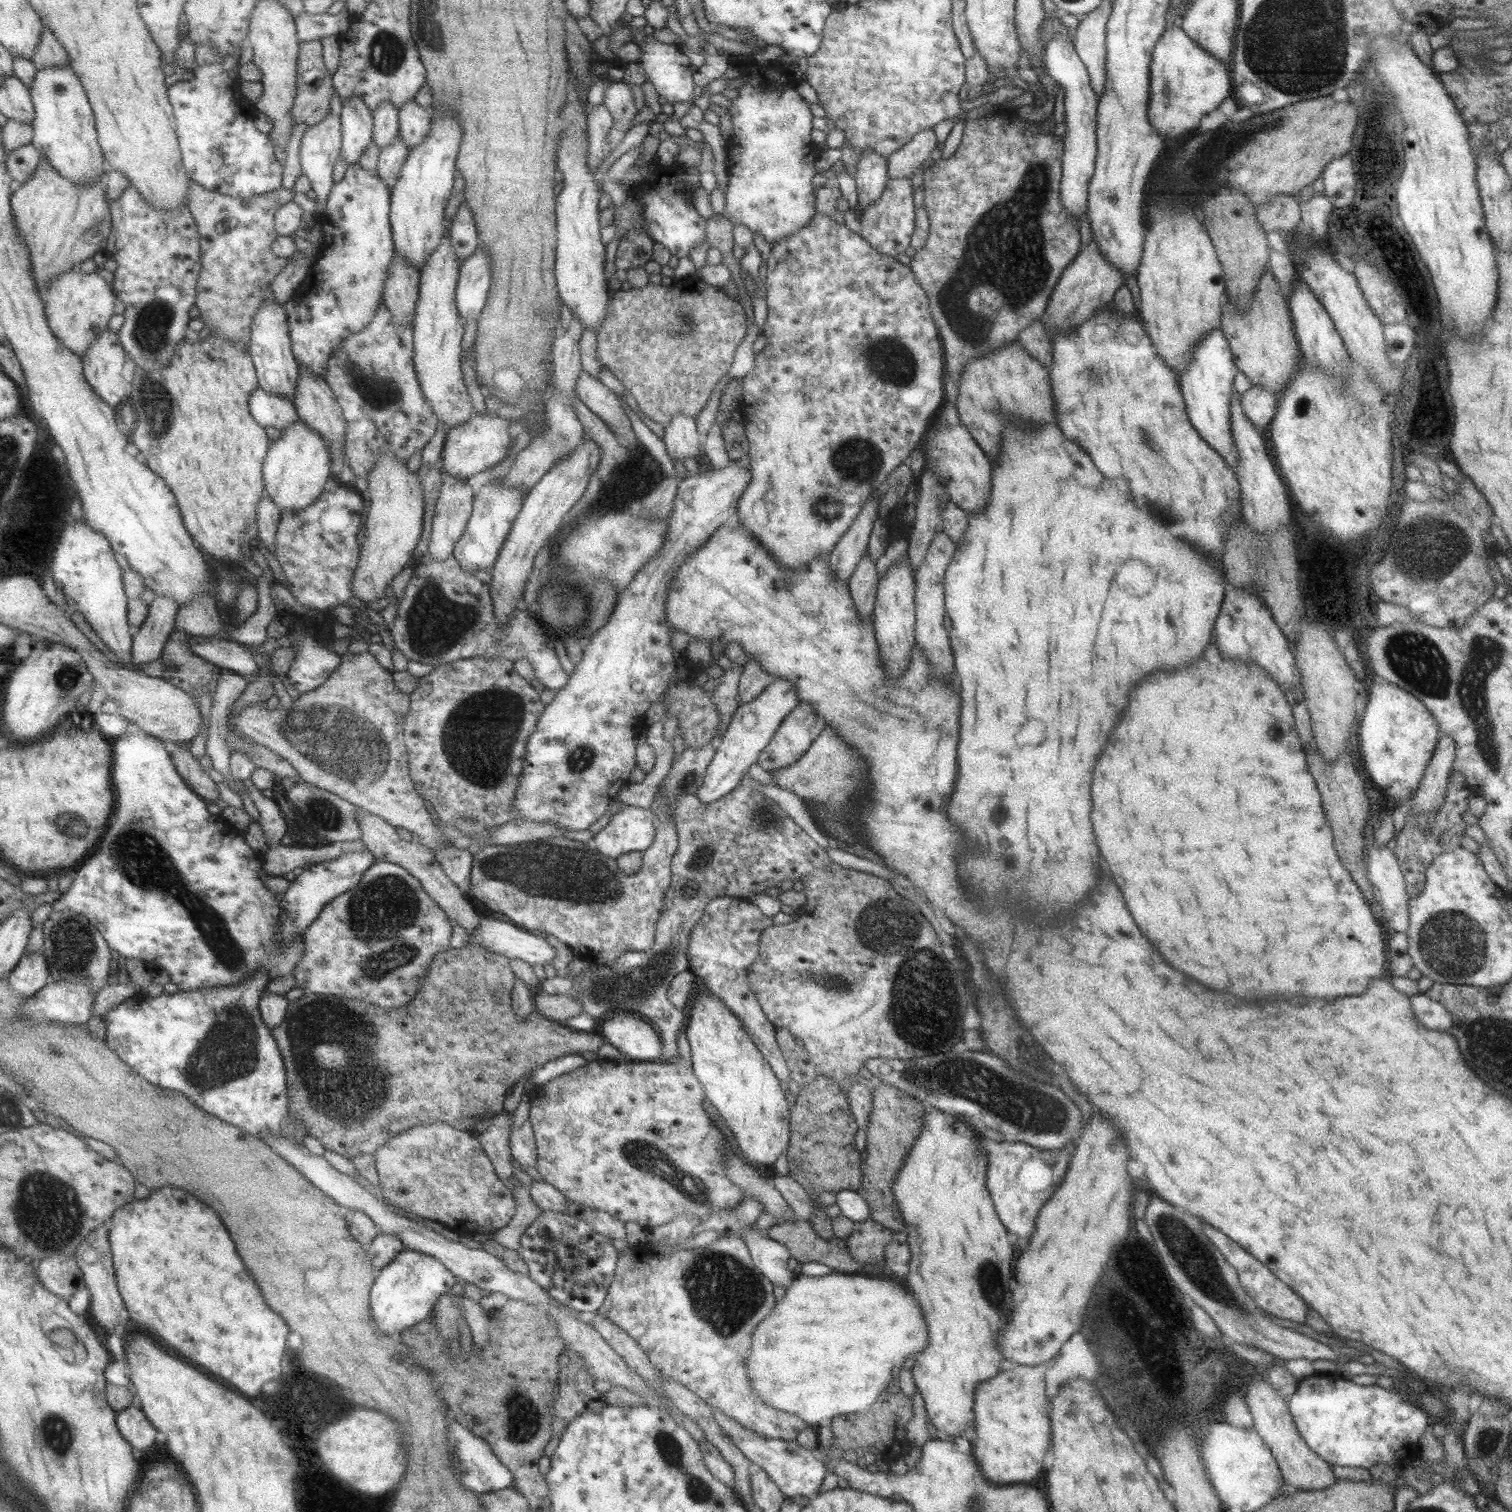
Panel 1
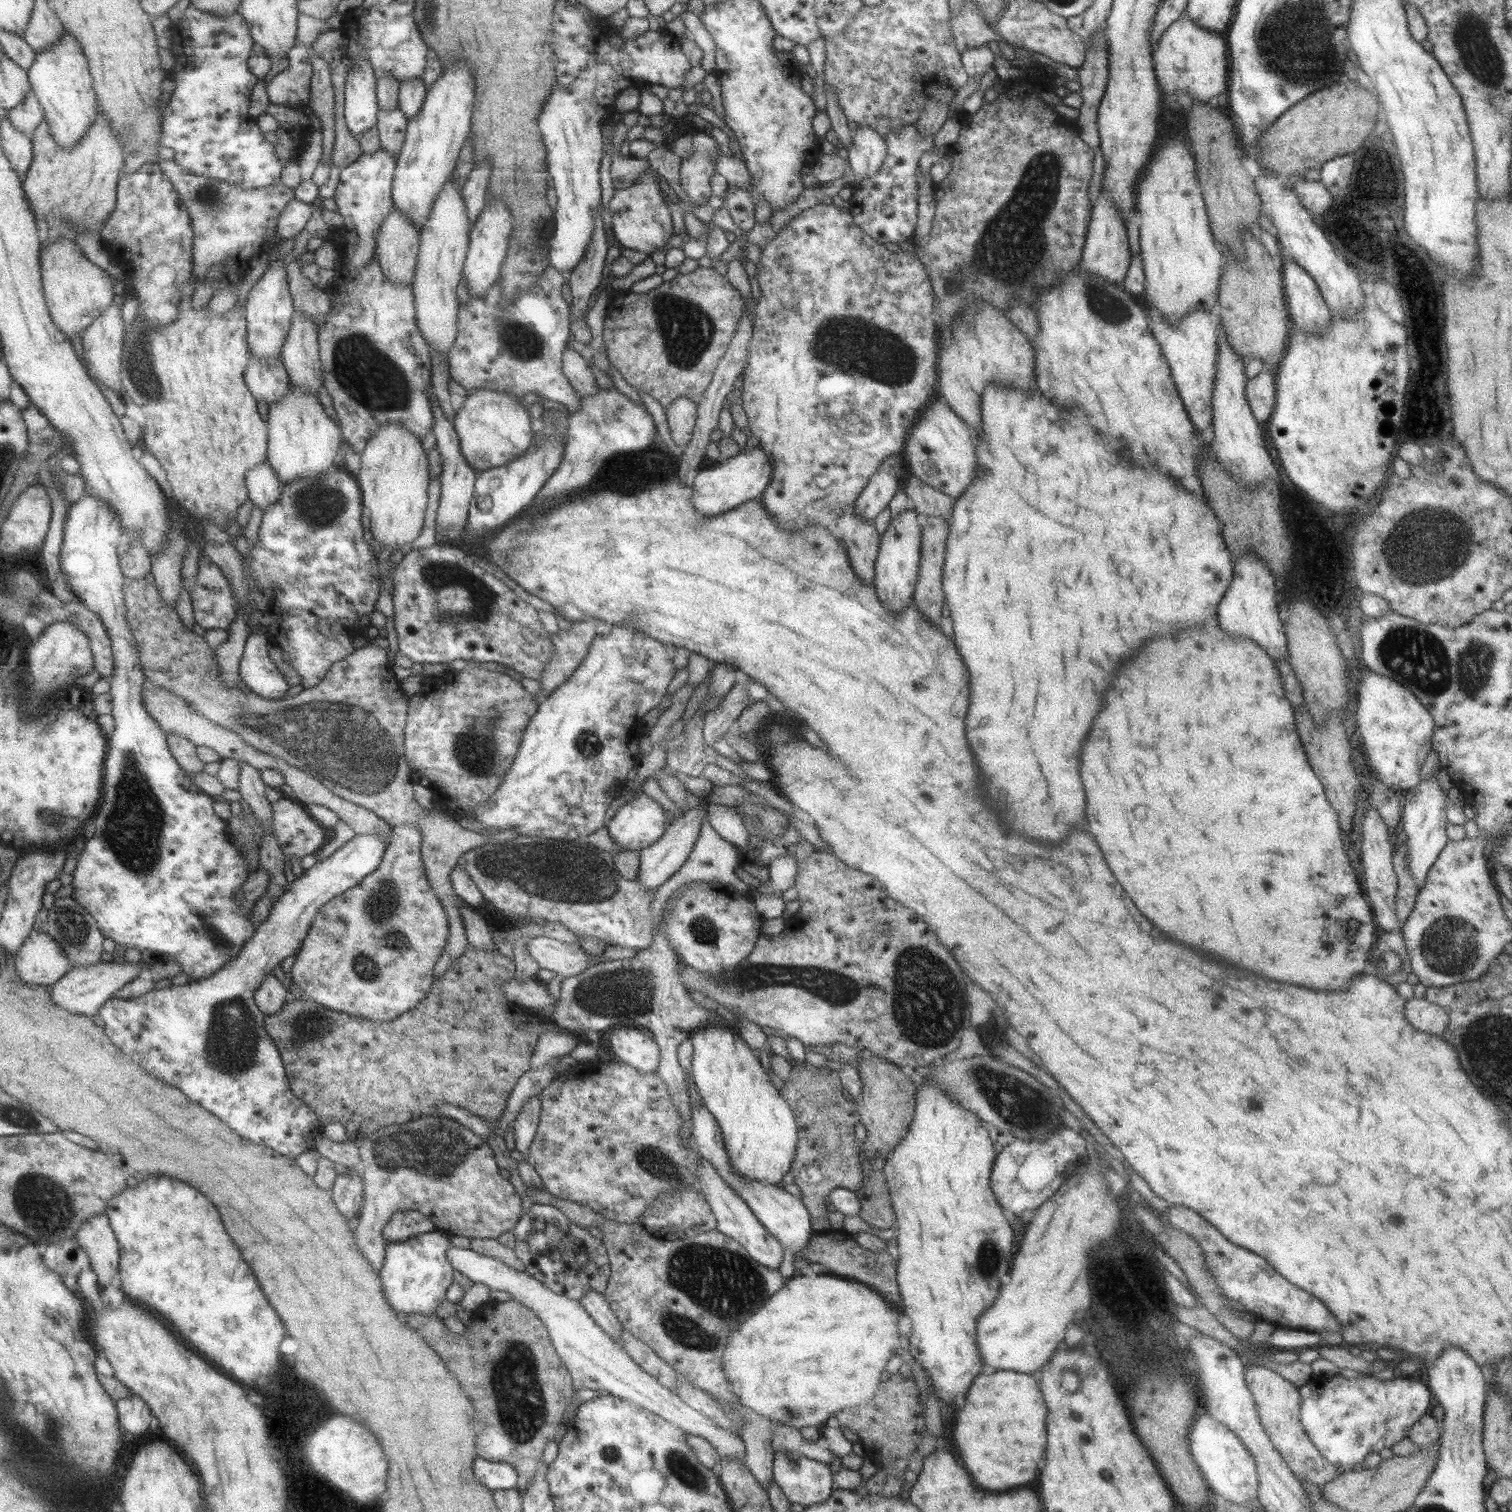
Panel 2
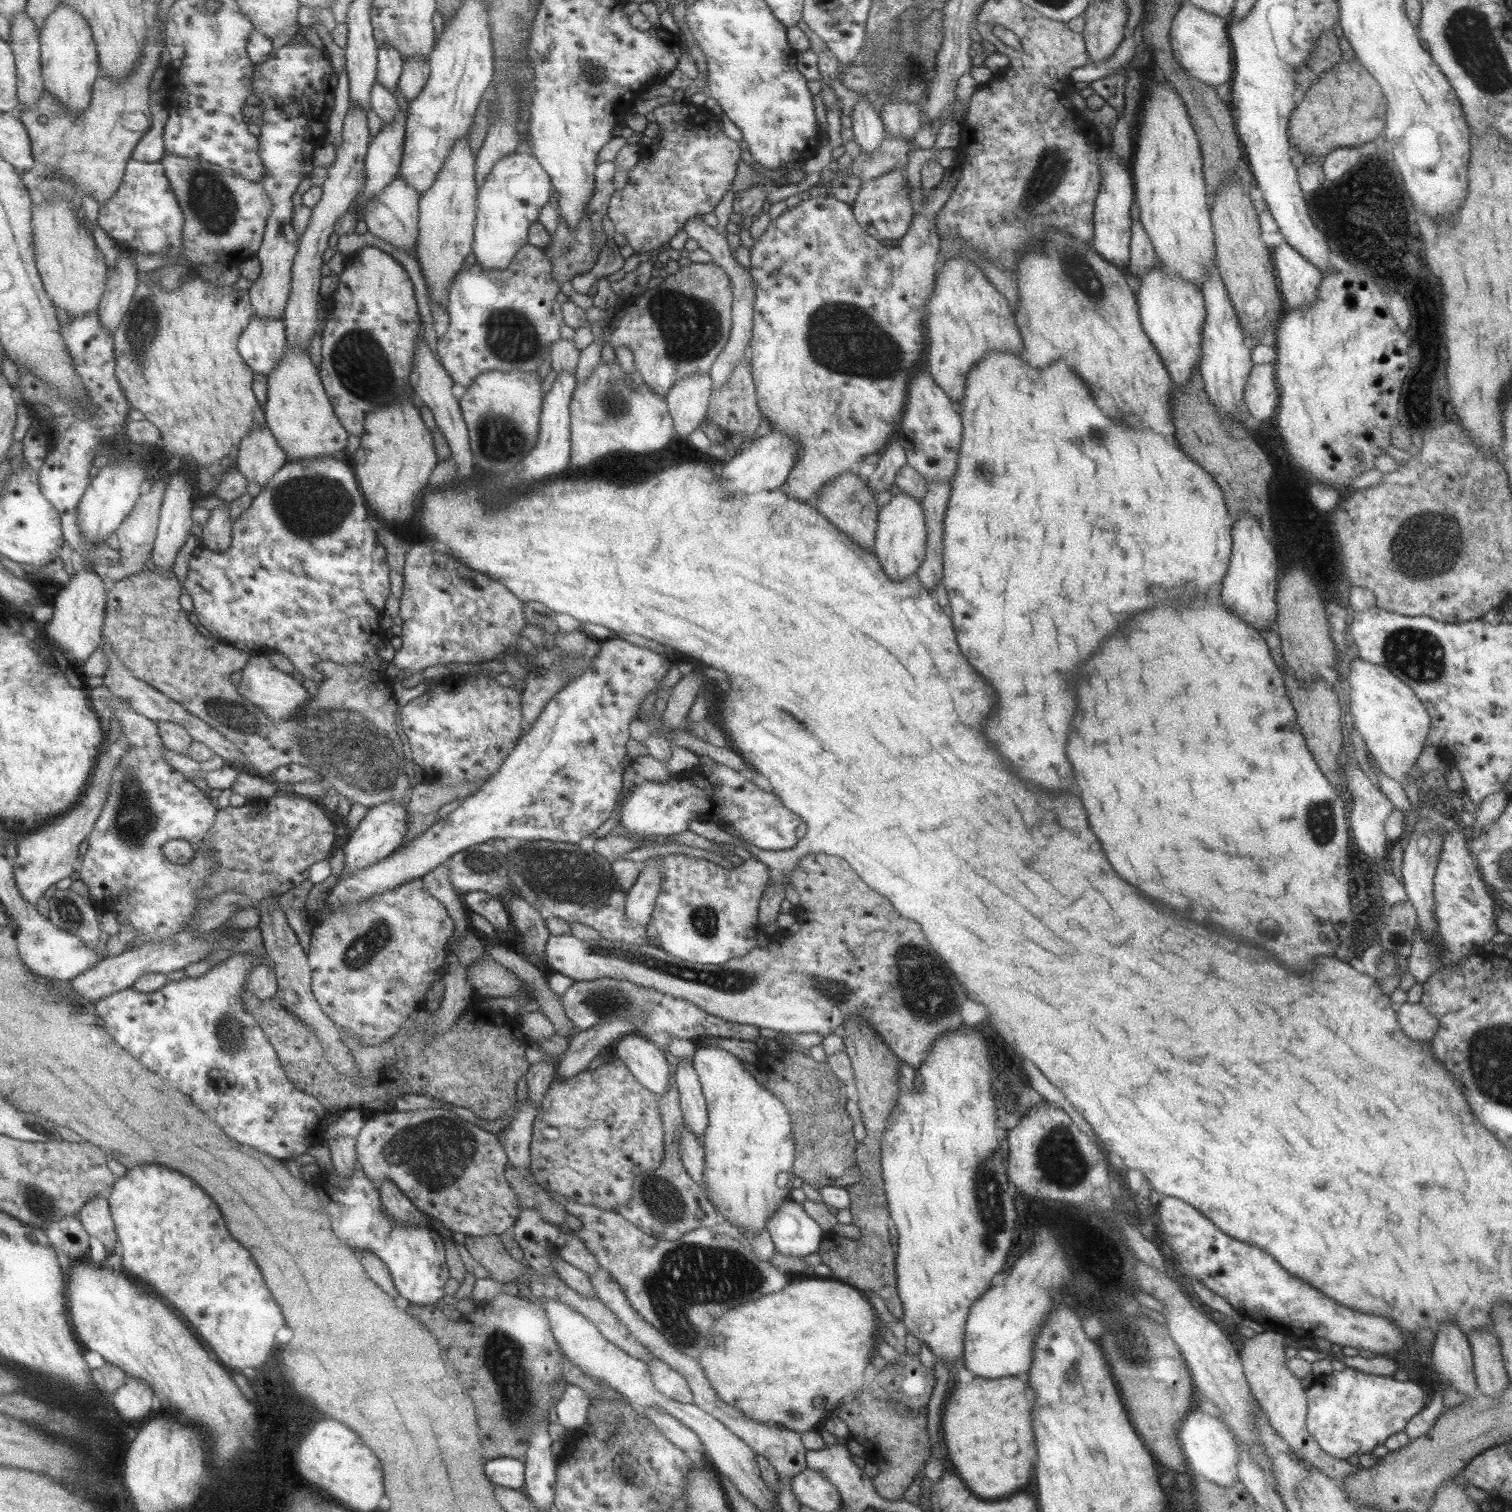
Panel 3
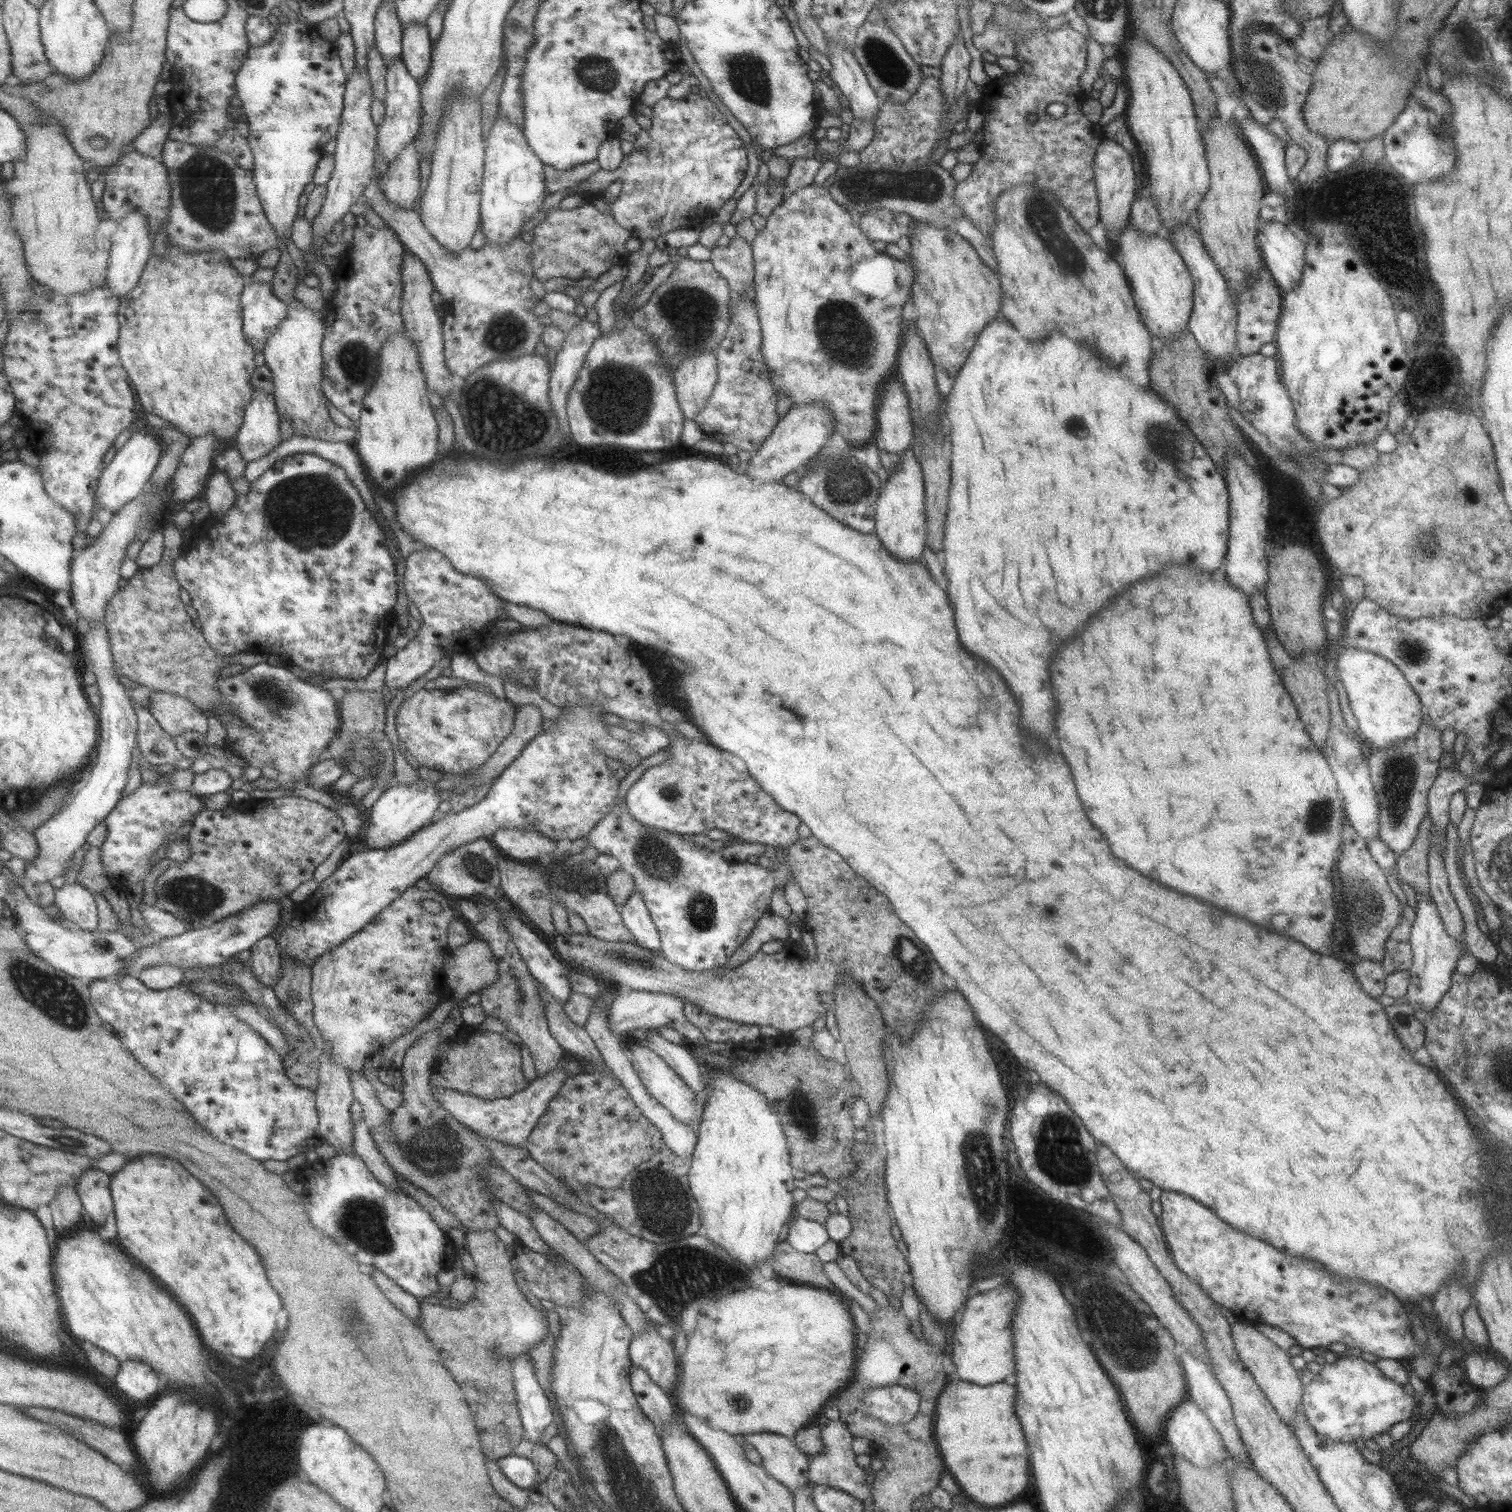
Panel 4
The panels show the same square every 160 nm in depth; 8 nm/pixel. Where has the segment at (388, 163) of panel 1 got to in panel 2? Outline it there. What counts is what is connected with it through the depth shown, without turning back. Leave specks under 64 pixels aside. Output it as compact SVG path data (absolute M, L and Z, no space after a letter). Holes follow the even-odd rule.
M396 108L391 112L378 109L376 125L380 148L386 150L393 158L397 158L404 143L407 119Z

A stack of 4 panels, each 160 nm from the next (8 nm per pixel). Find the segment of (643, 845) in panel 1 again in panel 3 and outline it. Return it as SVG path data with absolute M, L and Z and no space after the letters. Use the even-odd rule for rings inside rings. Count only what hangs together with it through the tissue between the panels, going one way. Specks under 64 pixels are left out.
M714 762L713 767L698 765L690 771L682 772L677 775L670 775L663 784L658 782L642 781L635 785L628 793L626 801L620 810L620 825L635 836L669 836L687 830L690 820L708 820L723 825L738 838L747 841L749 844L763 850L774 850L786 853L788 849L795 846L798 841L796 828L802 821L798 814L791 812L783 806L780 798L772 793L765 791L749 780L745 773L729 769L718 762Z

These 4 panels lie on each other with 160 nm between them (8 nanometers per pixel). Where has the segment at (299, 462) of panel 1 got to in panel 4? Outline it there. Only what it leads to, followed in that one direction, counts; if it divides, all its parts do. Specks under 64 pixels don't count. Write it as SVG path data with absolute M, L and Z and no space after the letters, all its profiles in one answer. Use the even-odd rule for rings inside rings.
M301 303L288 305L288 314L276 332L268 338L262 350L264 365L272 374L274 407L276 413L294 428L294 435L315 438L325 442L348 443L358 435L354 426L344 429L329 418L327 399L322 391L322 356L320 346L323 336L321 315L304 308Z

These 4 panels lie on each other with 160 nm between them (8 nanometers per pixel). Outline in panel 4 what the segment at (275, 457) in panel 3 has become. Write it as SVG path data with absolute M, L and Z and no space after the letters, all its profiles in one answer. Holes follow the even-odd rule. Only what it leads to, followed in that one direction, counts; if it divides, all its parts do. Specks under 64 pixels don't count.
M253 390L245 423L234 441L247 463L267 455L280 444L278 420L272 394Z

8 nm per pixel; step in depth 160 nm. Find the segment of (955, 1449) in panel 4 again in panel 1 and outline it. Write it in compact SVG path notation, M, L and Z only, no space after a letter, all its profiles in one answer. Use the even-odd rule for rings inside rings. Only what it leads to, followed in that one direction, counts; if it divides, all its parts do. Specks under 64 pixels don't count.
M1050 1362L1044 1365L1015 1364L1013 1369L1003 1370L993 1378L977 1385L973 1393L973 1456L981 1472L994 1483L1027 1482L1043 1470L1043 1455L1051 1447L1052 1438L1048 1416L1048 1398L1044 1392L1044 1372Z

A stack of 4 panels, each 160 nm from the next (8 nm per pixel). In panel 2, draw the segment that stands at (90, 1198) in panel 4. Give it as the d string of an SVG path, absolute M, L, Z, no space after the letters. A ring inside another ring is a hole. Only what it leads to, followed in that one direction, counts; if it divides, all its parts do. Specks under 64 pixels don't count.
M96 1214L86 1220L76 1239L91 1259L97 1286L107 1288L120 1272L121 1245L109 1215Z

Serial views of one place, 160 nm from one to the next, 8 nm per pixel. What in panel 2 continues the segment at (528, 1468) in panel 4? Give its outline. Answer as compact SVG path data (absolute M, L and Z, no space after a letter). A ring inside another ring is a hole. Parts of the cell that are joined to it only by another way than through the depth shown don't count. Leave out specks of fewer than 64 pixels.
M475 1456L472 1462L474 1479L491 1491L515 1489L517 1473L504 1462L491 1462Z

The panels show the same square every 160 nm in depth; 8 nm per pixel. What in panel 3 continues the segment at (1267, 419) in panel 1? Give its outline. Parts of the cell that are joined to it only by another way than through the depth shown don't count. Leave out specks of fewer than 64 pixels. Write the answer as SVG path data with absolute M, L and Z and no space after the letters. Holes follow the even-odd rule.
M1275 362L1252 366L1244 384L1243 404L1251 418L1262 422L1278 409L1278 388L1275 382Z

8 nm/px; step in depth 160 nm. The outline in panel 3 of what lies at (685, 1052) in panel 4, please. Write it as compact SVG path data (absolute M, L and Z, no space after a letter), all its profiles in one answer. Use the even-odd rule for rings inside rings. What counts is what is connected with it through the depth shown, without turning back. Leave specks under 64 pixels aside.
M677 1058L679 1063L674 1068L676 1085L679 1093L678 1105L682 1111L684 1126L697 1135L700 1143L704 1142L703 1134L708 1125L706 1100L701 1092L697 1073L692 1061Z

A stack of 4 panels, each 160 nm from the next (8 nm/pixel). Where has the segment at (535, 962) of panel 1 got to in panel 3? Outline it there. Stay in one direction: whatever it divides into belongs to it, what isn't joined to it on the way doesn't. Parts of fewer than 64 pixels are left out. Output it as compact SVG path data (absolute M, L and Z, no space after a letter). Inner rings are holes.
M809 853L802 856L799 862L792 868L790 874L790 884L797 894L799 904L797 906L797 922L799 922L799 930L789 933L785 930L774 930L767 934L769 942L763 948L754 947L751 951L737 958L730 958L724 965L699 965L697 963L687 962L680 958L671 956L661 950L655 943L645 944L642 946L623 944L614 944L612 941L599 938L598 941L583 942L577 940L572 935L549 936L545 942L544 960L547 966L561 975L569 977L573 981L591 981L597 978L615 978L615 980L627 980L631 985L641 985L663 994L671 995L672 997L683 998L684 1001L689 1001L698 1006L701 1010L709 1014L718 1016L719 1018L734 1022L737 1024L756 1026L757 1028L770 1028L778 1033L786 1033L793 1036L795 1033L816 1032L821 1034L821 1037L835 1032L841 1033L841 1028L844 1027L844 1022L850 1016L860 1016L864 1022L868 1022L870 1027L883 1039L883 1043L891 1050L900 1062L904 1062L912 1067L919 1067L925 1060L931 1043L937 1041L941 1035L946 1032L957 1030L959 1026L964 1024L959 1014L959 1000L965 1000L965 988L955 980L953 972L945 966L945 962L937 964L937 953L925 940L920 925L917 922L902 918L888 901L887 898L876 893L870 886L863 882L862 878L841 858L823 853Z

